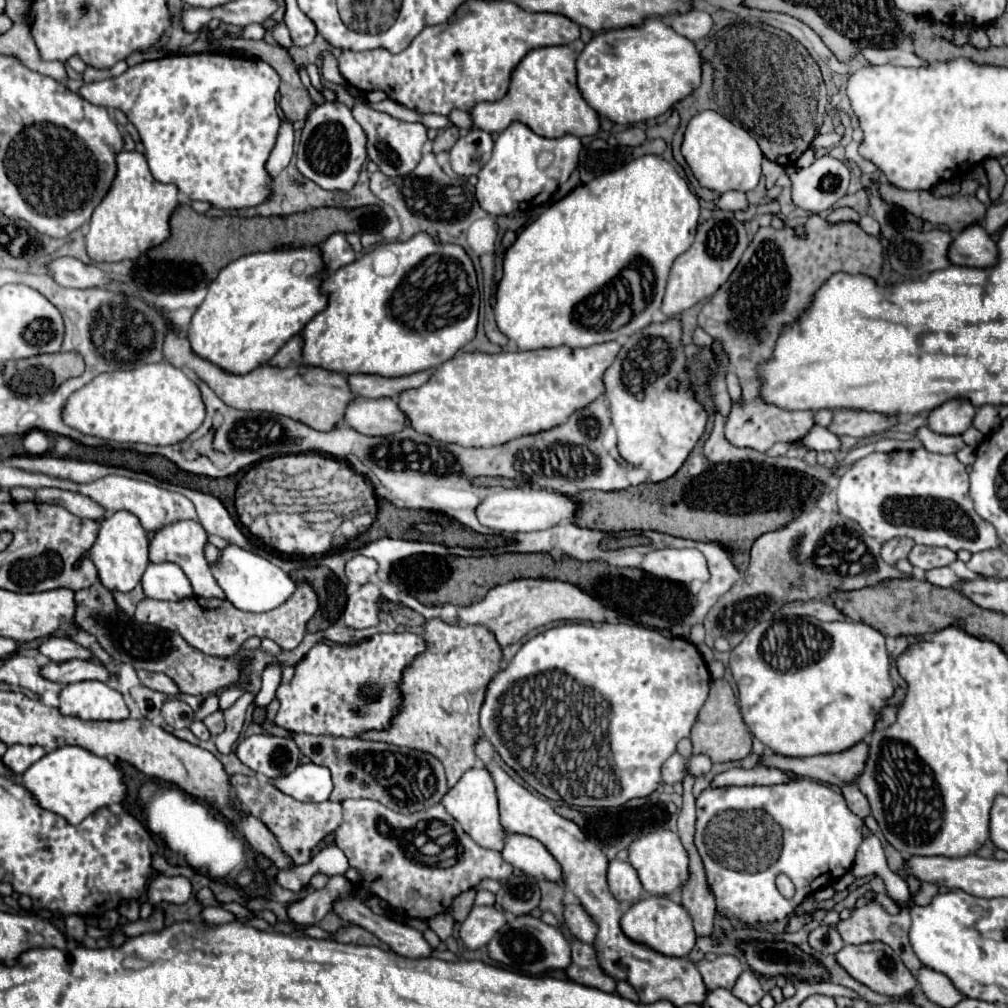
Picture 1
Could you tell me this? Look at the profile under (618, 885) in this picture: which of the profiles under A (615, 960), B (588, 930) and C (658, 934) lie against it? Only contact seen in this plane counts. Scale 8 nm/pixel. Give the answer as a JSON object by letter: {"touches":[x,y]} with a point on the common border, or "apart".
{"A":{"touches":[608,887]},"B":"apart","C":{"touches":[634,901]}}

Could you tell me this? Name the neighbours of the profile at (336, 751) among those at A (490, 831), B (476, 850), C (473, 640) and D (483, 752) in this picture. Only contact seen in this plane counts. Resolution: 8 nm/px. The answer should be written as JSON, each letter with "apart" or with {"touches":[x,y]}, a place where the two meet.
{"A":{"touches":[444,794]},"B":{"touches":[388,806]},"C":{"touches":[411,748]},"D":"apart"}

